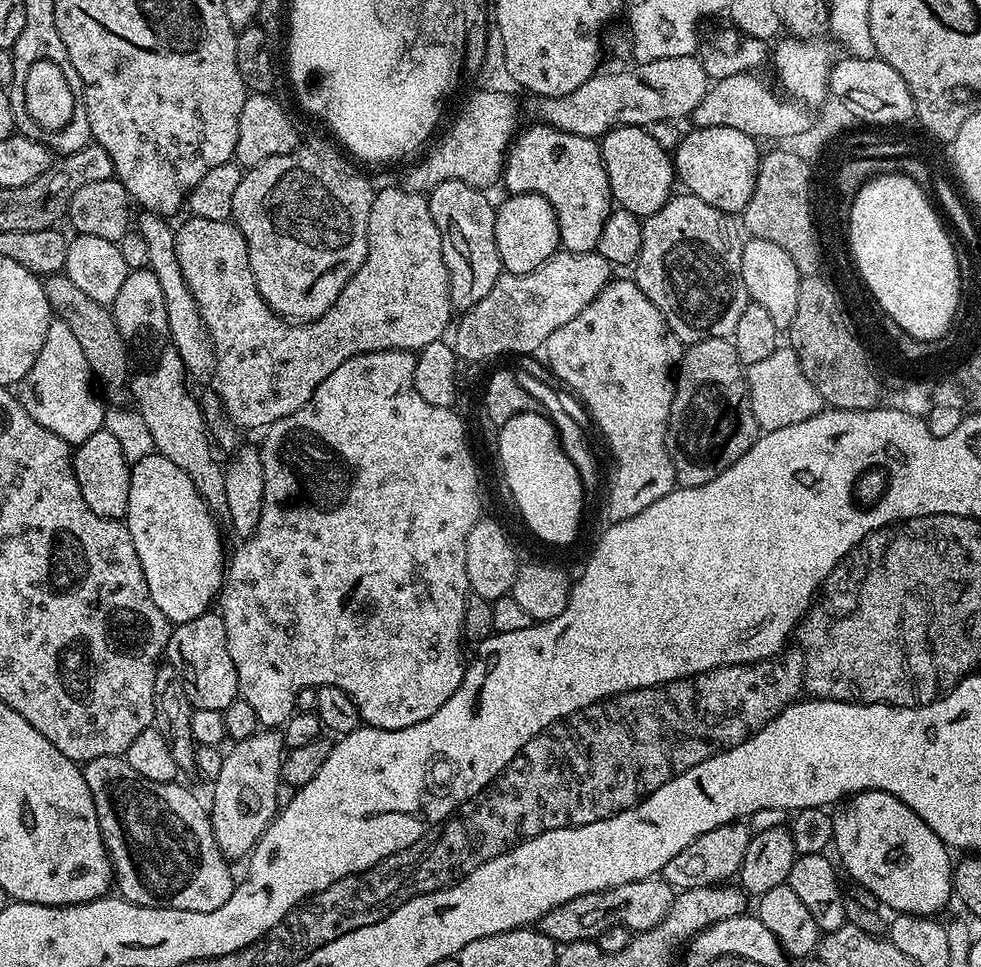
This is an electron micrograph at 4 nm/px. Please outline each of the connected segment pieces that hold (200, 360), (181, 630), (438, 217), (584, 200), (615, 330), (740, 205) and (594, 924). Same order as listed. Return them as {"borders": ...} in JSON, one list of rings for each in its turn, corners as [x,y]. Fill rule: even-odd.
{"borders":[[[[141,211],[134,220],[135,231],[140,232],[142,239],[146,241],[147,267],[151,268],[154,274],[158,274],[158,283],[162,285],[162,294],[166,298],[166,318],[171,347],[178,350],[189,377],[196,378],[203,372],[213,371],[212,340],[202,322],[202,314],[198,310],[194,294],[190,294],[190,286],[186,278],[182,278],[182,266],[178,266],[176,253],[176,233],[173,225],[168,224],[171,223],[165,217],[145,211]]],[[[209,610],[198,618],[190,618],[190,622],[175,625],[168,637],[166,660],[178,670],[186,686],[186,698],[190,698],[193,708],[223,712],[226,706],[230,706],[230,702],[238,699],[240,695],[238,674],[234,670],[234,658],[230,658],[230,646],[226,646],[226,626],[222,622],[219,611]]],[[[461,180],[442,182],[427,193],[430,218],[440,228],[442,258],[450,278],[452,307],[456,310],[467,310],[482,302],[490,294],[490,286],[502,275],[494,234],[496,208],[484,196],[487,195],[481,189]]],[[[532,122],[525,132],[523,129],[517,135],[508,149],[502,184],[513,196],[537,192],[554,206],[563,251],[596,251],[598,238],[602,238],[602,226],[606,226],[614,201],[600,146],[593,137],[568,134],[546,123]]],[[[613,278],[609,280],[608,285],[598,294],[598,298],[594,298],[594,302],[590,302],[590,306],[586,306],[586,310],[582,310],[582,314],[570,318],[570,322],[566,322],[566,326],[558,326],[558,330],[554,330],[554,334],[550,334],[550,338],[543,346],[542,356],[548,359],[553,374],[566,387],[573,388],[580,395],[581,402],[588,407],[593,422],[600,427],[600,432],[604,435],[609,450],[612,451],[612,460],[616,463],[616,469],[612,472],[612,489],[608,492],[609,517],[607,519],[609,521],[615,522],[626,518],[634,518],[634,514],[642,514],[642,510],[646,510],[646,506],[654,506],[654,502],[658,502],[658,498],[670,494],[673,488],[677,487],[674,462],[668,453],[668,415],[672,405],[672,395],[676,389],[674,373],[680,363],[681,355],[682,345],[680,339],[670,330],[670,326],[664,315],[658,310],[658,306],[654,306],[654,302],[650,302],[650,298],[646,298],[646,294],[642,294],[642,290],[637,286],[635,279],[632,278],[628,278],[628,280]]],[[[714,126],[713,128],[693,127],[692,132],[685,131],[680,144],[674,151],[674,167],[679,183],[685,184],[687,191],[693,196],[702,198],[702,202],[710,202],[718,210],[729,214],[743,213],[746,202],[750,202],[750,194],[754,194],[754,182],[758,178],[761,149],[756,149],[757,141],[751,136],[742,134],[742,130],[730,130],[730,126]]],[[[651,876],[645,880],[626,882],[622,886],[590,894],[578,894],[578,898],[570,898],[570,902],[562,902],[562,906],[551,908],[539,920],[538,928],[546,934],[546,938],[550,938],[558,946],[583,940],[599,941],[600,936],[614,926],[627,928],[633,934],[645,932],[658,926],[658,922],[666,918],[673,899],[673,888],[663,878]]]]}

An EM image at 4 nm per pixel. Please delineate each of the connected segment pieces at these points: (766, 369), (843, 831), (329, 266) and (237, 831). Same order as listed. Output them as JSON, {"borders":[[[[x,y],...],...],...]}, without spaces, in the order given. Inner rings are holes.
{"borders":[[[[777,346],[774,354],[762,358],[762,362],[747,365],[748,401],[754,410],[756,425],[764,432],[782,430],[782,426],[794,426],[814,418],[825,407],[823,398],[814,390],[814,382],[806,378],[796,357],[796,351],[790,346]]],[[[857,792],[840,810],[833,815],[832,844],[840,855],[842,868],[844,863],[845,870],[853,876],[851,879],[870,890],[881,905],[893,908],[893,913],[931,917],[940,914],[936,912],[942,911],[948,899],[952,900],[954,896],[954,856],[942,838],[938,838],[938,834],[910,810],[910,806],[885,792]]],[[[300,146],[299,155],[291,156],[281,154],[280,159],[266,158],[266,162],[258,162],[258,166],[247,169],[241,175],[238,182],[238,190],[234,190],[234,206],[232,207],[231,219],[234,221],[240,233],[246,238],[246,250],[250,258],[250,270],[254,274],[254,282],[262,294],[262,298],[278,315],[293,322],[305,320],[317,320],[342,294],[346,282],[354,278],[356,271],[362,266],[362,262],[368,253],[368,223],[369,217],[369,195],[374,189],[374,184],[367,180],[356,168],[351,168],[344,160],[335,160],[334,155],[328,154],[323,159],[312,155],[312,146]]],[[[276,730],[256,731],[252,737],[235,741],[231,747],[232,749],[227,749],[224,752],[222,770],[218,770],[218,774],[211,781],[212,804],[210,803],[210,815],[214,838],[218,842],[222,854],[229,858],[235,858],[235,856],[244,858],[255,848],[262,833],[266,831],[268,825],[278,815],[275,799],[277,791],[282,785],[280,771],[282,770],[282,762],[284,761],[286,749],[283,735]]]]}

